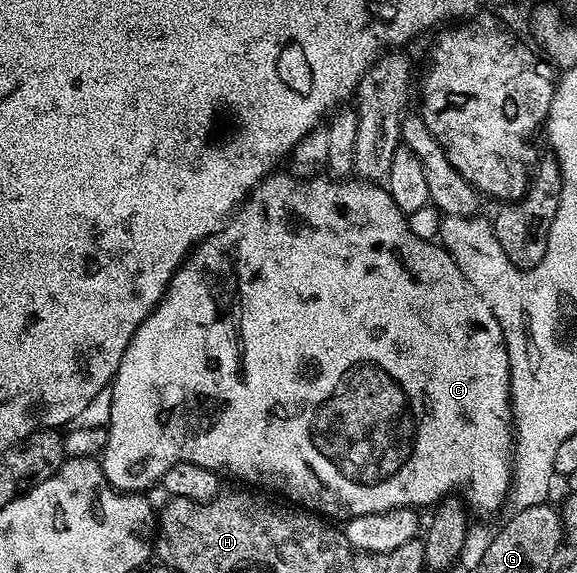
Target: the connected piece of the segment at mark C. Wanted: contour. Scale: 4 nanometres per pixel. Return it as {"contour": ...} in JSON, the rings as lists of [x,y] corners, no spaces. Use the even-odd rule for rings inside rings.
{"contour":[[[318,176],[315,180],[306,180],[303,184],[292,184],[288,180],[274,180],[267,178],[238,205],[236,211],[227,219],[218,231],[199,240],[194,245],[189,256],[182,261],[182,265],[174,271],[170,285],[162,300],[146,316],[145,322],[134,332],[130,344],[126,347],[124,358],[118,367],[118,373],[108,389],[110,396],[110,424],[106,444],[100,453],[100,463],[108,482],[119,492],[145,493],[145,488],[150,488],[161,481],[162,475],[174,464],[195,464],[212,468],[219,473],[231,472],[238,480],[247,480],[250,484],[259,484],[262,488],[271,488],[282,496],[287,496],[287,501],[301,506],[306,510],[321,510],[323,513],[331,512],[334,516],[349,518],[352,516],[371,516],[377,512],[387,512],[393,508],[421,509],[421,504],[433,506],[439,500],[459,492],[461,499],[467,505],[471,504],[478,512],[494,512],[501,504],[507,501],[510,490],[510,469],[512,467],[512,417],[510,414],[509,397],[509,368],[507,366],[506,343],[502,340],[500,324],[488,310],[484,298],[476,294],[472,282],[464,278],[460,266],[452,258],[450,252],[442,247],[441,243],[431,240],[421,240],[412,233],[407,226],[407,217],[392,202],[389,192],[385,187],[375,186],[370,182],[363,182],[358,178],[327,178]]]}

